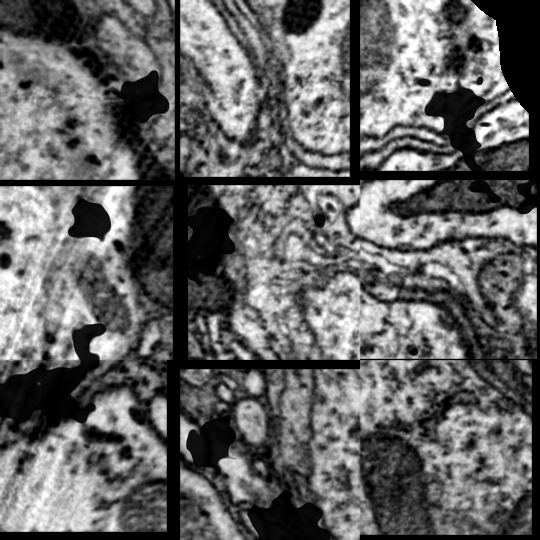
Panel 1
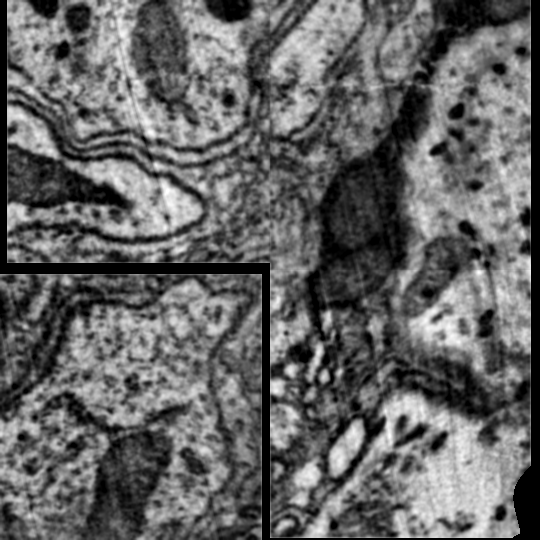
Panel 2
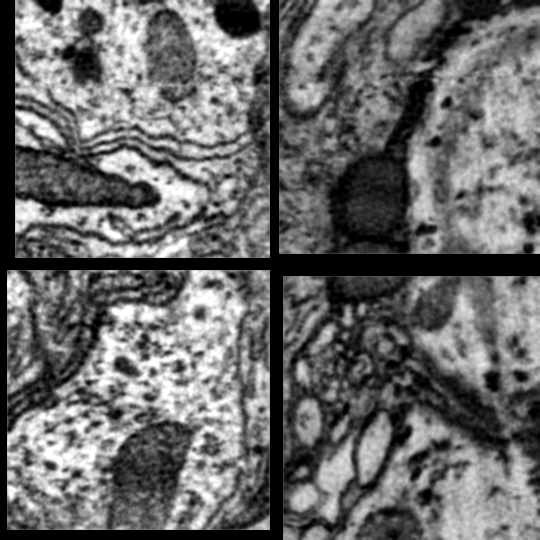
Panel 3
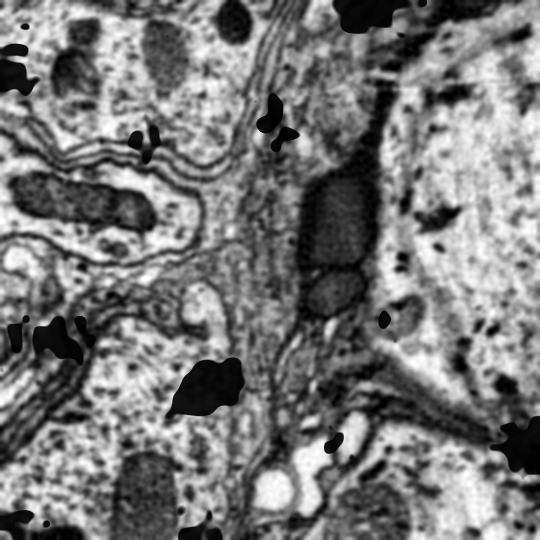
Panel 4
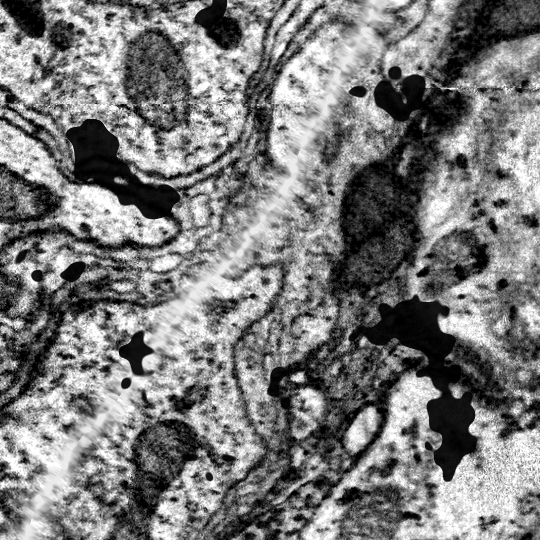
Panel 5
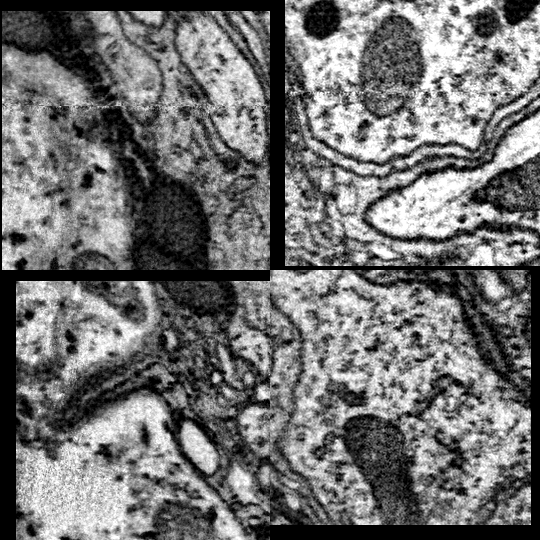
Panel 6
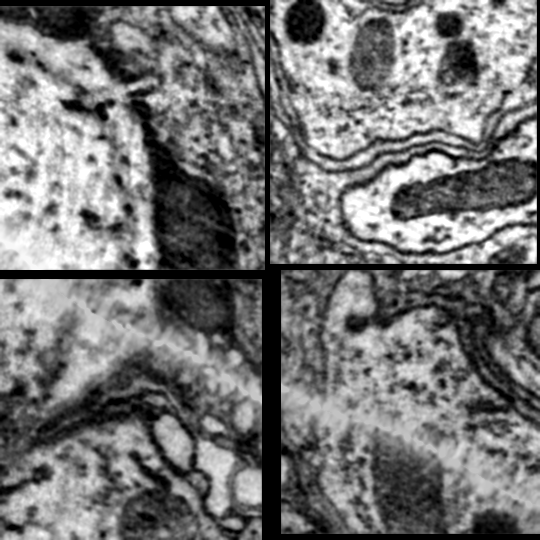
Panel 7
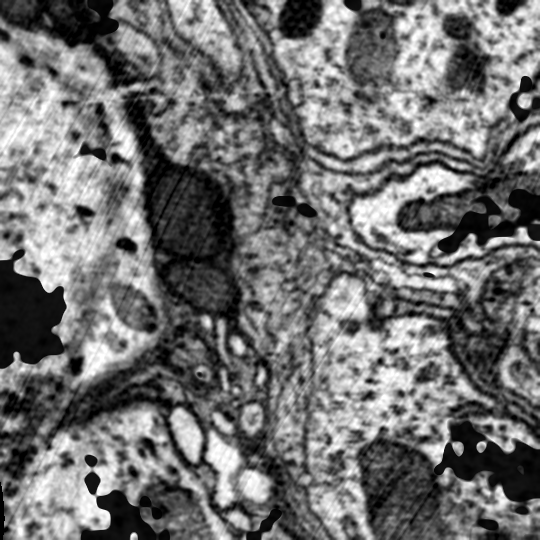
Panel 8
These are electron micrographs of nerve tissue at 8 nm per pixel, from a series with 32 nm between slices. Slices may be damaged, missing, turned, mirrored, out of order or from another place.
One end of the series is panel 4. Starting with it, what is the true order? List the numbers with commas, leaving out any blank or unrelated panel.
4, 7, 8, 3, 1, 2, 6, 5

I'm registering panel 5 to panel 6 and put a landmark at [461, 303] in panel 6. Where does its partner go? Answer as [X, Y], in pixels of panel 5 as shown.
[63, 326]

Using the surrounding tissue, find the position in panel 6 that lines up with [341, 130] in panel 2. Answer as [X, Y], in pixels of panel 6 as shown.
[196, 149]

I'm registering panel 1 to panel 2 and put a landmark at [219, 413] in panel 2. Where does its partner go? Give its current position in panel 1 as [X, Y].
[308, 417]

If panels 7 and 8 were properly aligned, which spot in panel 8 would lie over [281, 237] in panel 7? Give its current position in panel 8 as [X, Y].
[286, 237]

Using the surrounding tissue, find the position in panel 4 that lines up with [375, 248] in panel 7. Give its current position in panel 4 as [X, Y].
[168, 259]

